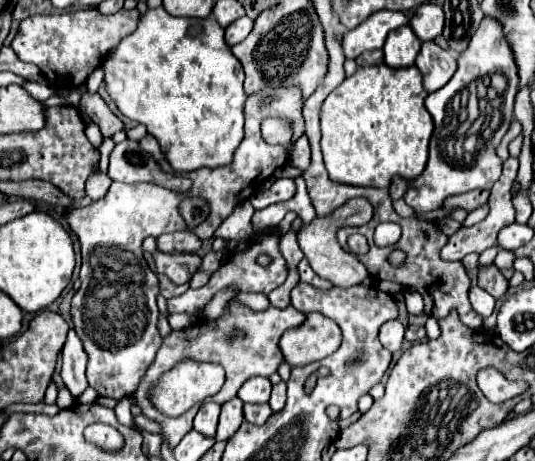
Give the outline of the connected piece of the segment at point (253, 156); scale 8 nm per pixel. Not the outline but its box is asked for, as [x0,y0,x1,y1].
[186,95,288,239]

